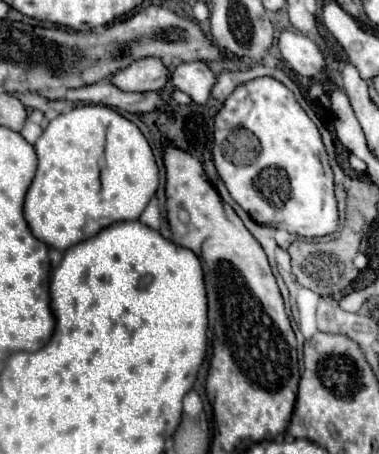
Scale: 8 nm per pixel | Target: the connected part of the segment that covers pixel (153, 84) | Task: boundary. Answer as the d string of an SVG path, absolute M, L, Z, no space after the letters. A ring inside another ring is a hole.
M143 58L133 62L129 68L117 72L111 82L129 92L149 92L161 90L169 82L169 68L161 58Z

